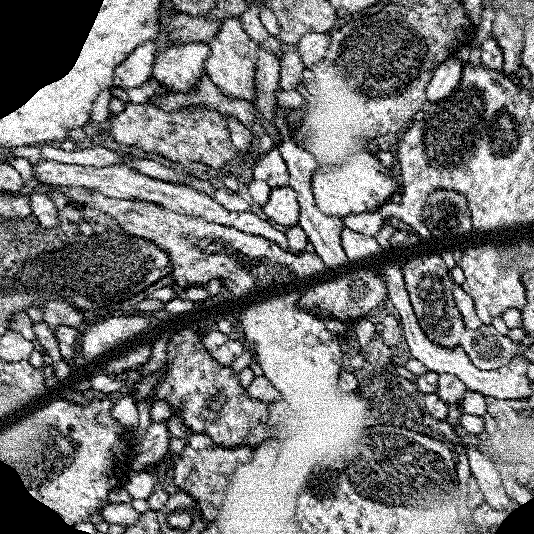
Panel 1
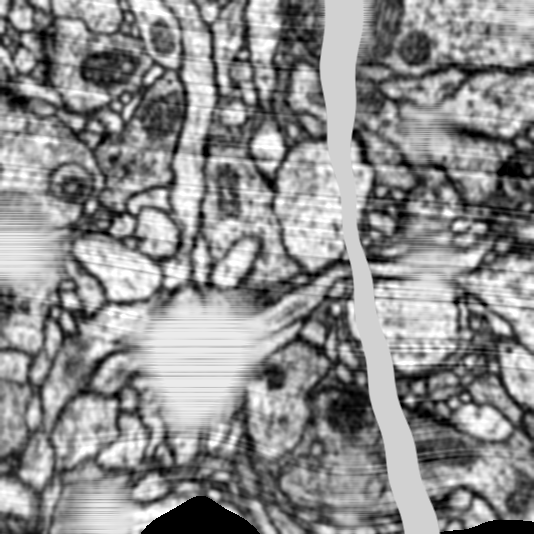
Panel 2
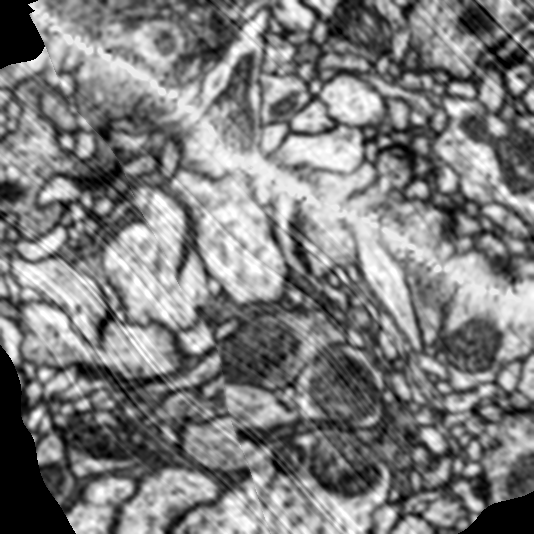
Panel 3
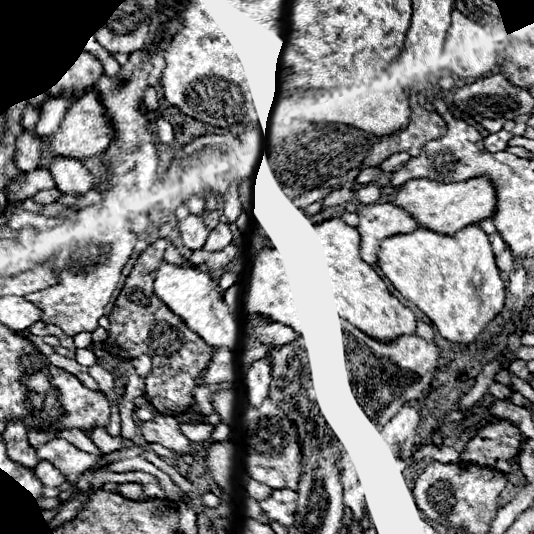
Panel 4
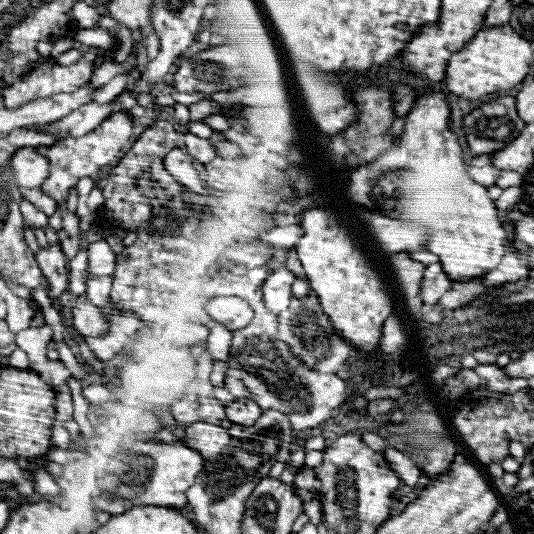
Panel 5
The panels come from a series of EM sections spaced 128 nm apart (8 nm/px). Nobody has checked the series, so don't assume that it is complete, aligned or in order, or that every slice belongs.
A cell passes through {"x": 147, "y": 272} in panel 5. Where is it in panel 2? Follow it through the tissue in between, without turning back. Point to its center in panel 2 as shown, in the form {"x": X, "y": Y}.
{"x": 137, "y": 160}

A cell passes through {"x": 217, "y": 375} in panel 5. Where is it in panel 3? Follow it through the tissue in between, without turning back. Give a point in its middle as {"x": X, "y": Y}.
{"x": 306, "y": 70}

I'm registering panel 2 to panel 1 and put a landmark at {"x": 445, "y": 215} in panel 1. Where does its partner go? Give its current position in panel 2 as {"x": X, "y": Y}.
{"x": 63, "y": 186}

